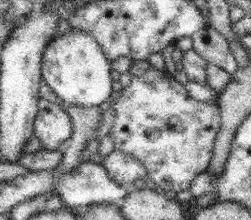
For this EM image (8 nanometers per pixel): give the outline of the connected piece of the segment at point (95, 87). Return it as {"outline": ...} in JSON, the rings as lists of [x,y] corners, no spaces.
{"outline":[[[72,31],[51,40],[42,57],[42,80],[52,89],[56,97],[72,105],[101,105],[113,90],[111,64],[103,55],[95,38],[82,31]]]}

